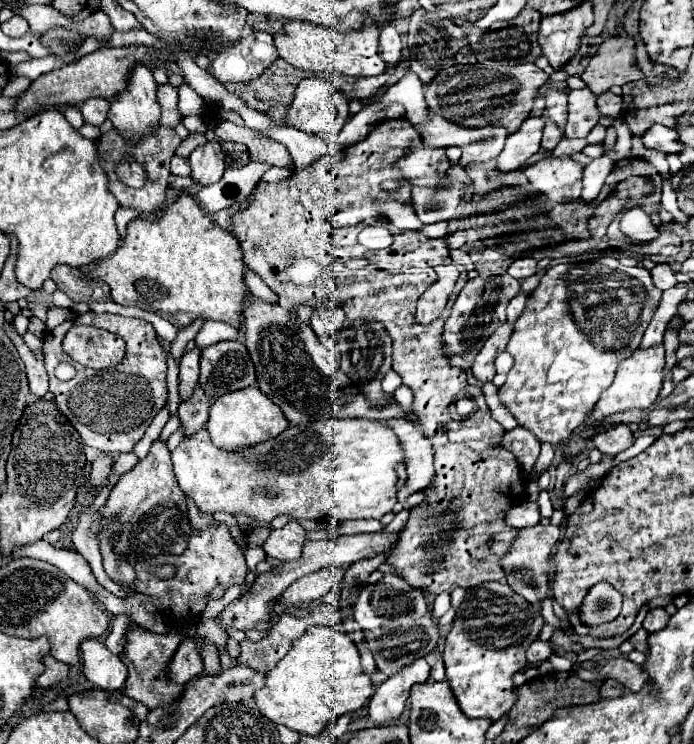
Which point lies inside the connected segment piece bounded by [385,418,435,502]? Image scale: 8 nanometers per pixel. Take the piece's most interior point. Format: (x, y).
(418, 453)

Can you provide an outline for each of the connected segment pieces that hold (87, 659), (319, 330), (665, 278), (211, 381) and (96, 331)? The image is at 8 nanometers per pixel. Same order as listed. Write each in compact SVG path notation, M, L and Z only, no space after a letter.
M85 640L81 644L83 676L101 690L119 690L127 678L127 668L119 656L111 654L101 640Z
M317 306L313 310L313 316L309 320L313 332L319 336L319 338L329 338L333 334L337 334L341 328L349 326L345 322L345 314L343 314L343 308L341 306Z
M655 264L651 268L651 278L653 278L653 284L665 292L669 288L673 288L677 284L677 278L675 278L675 272L669 268L669 264Z
M229 340L207 346L201 352L199 382L209 398L219 398L227 392L255 386L255 368L245 344Z
M75 326L63 340L63 352L89 368L111 368L125 356L121 336L93 326Z

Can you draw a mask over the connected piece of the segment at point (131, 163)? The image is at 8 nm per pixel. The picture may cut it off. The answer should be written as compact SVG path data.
M123 160L119 166L117 166L117 174L121 178L121 182L125 182L127 186L133 186L133 188L141 188L145 184L145 170L141 164L137 164L135 160Z

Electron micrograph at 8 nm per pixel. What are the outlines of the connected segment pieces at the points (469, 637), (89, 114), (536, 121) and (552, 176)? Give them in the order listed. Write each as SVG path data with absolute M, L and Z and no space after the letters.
M485 582L477 588L469 588L465 594L465 600L461 602L457 616L453 620L453 628L445 638L445 650L443 650L443 662L447 670L447 682L453 688L453 694L461 706L461 710L469 718L489 718L499 720L503 714L507 714L515 702L513 694L513 680L511 676L525 668L525 650L527 646L537 638L543 626L543 616L537 614L537 610L517 592L513 592L507 584L501 582Z
M89 98L81 104L83 120L93 124L93 126L101 126L101 122L107 118L107 112L109 112L109 100L107 98Z
M527 118L521 128L507 136L505 148L497 156L497 164L501 172L511 172L521 168L529 156L539 152L543 120L541 118Z
M547 154L535 164L523 168L523 174L529 178L533 188L553 202L571 202L581 198L581 172L583 166L565 154Z

